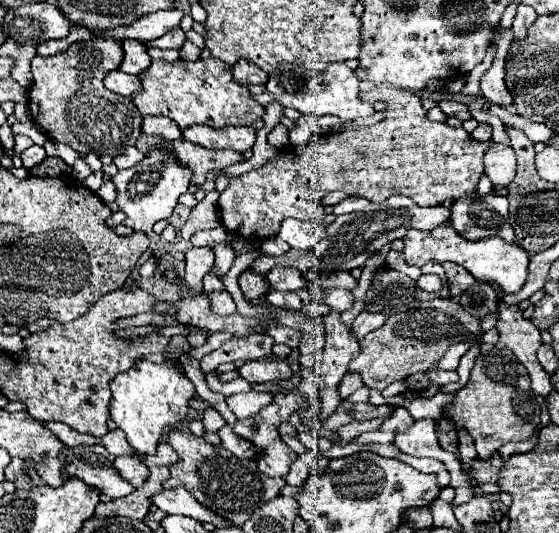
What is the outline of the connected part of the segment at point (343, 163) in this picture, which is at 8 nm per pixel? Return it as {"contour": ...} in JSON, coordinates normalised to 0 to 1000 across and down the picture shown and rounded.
{"contour":[[[674,159],[646,182],[664,193],[692,193],[692,216],[682,231],[578,253],[542,276],[513,276],[470,313],[413,336],[392,370],[399,426],[438,448],[488,445],[513,407],[574,415],[581,403],[574,373],[592,358],[617,358],[671,381],[699,366],[725,366],[753,388],[850,362],[864,328],[864,291],[878,265],[857,268],[828,238],[767,227],[753,186],[728,167]]]}

